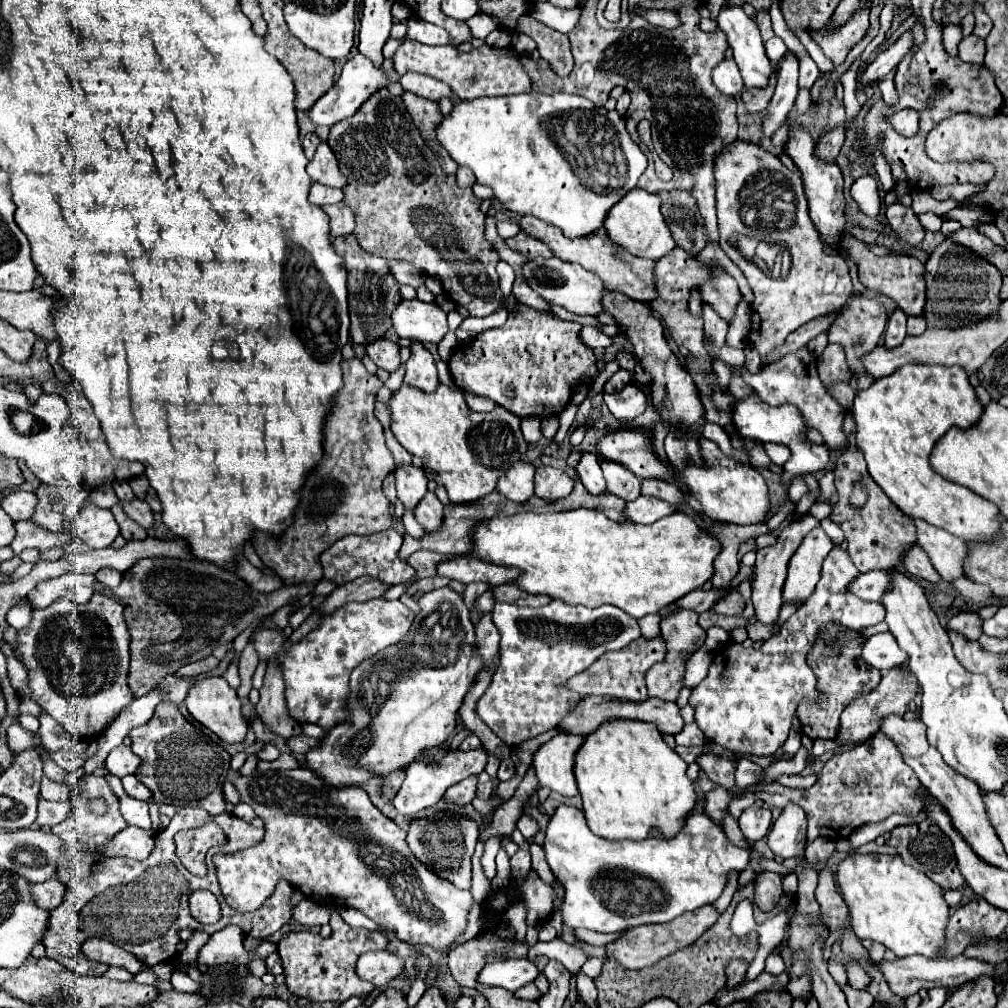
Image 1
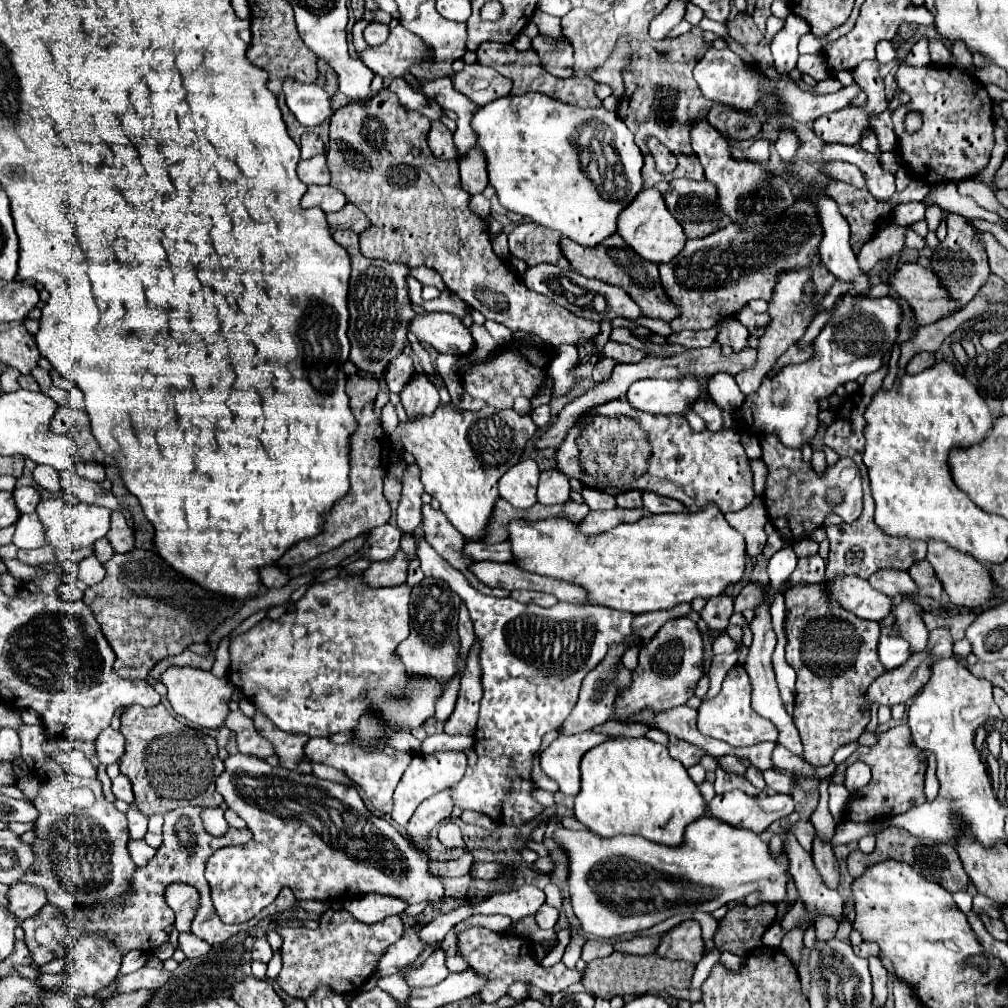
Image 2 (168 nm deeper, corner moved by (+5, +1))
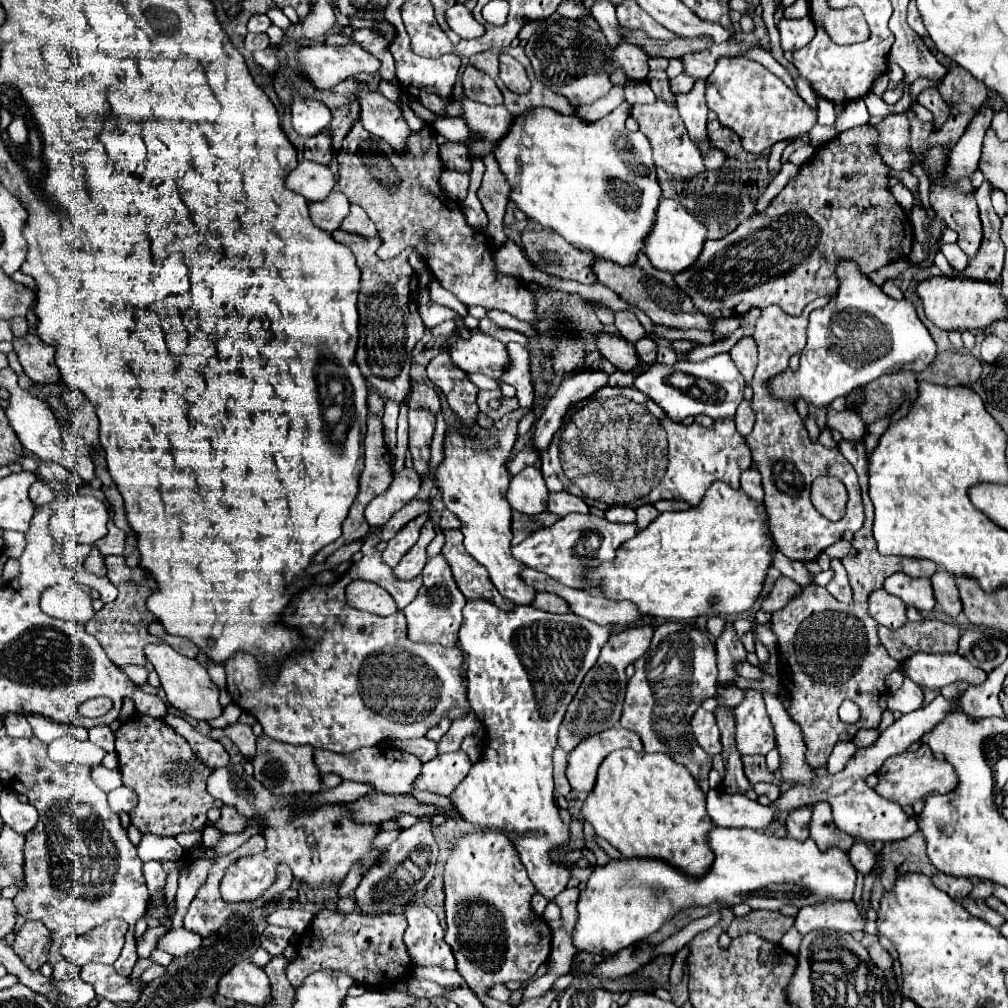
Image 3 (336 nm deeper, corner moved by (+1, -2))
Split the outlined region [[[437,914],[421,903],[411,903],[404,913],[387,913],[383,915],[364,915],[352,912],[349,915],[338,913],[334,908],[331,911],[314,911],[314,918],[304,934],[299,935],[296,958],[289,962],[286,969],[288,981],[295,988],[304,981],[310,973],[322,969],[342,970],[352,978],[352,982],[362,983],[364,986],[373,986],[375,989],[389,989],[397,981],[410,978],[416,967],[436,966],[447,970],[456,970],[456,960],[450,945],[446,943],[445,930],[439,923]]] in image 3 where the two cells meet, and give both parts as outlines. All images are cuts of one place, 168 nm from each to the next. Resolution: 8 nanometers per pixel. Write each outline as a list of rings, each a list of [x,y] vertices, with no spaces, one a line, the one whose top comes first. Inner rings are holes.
[[[421,903],[408,905],[404,916],[407,928],[403,940],[413,966],[436,966],[456,970],[456,960],[450,945],[446,943],[445,930],[437,914]]]
[[[314,911],[314,918],[304,934],[299,935],[296,958],[286,969],[288,981],[295,988],[310,973],[322,969],[342,970],[352,978],[352,982],[373,986],[375,989],[389,989],[397,981],[410,978],[415,971],[403,940],[407,928],[404,913],[364,915],[352,912],[349,915],[331,911]]]

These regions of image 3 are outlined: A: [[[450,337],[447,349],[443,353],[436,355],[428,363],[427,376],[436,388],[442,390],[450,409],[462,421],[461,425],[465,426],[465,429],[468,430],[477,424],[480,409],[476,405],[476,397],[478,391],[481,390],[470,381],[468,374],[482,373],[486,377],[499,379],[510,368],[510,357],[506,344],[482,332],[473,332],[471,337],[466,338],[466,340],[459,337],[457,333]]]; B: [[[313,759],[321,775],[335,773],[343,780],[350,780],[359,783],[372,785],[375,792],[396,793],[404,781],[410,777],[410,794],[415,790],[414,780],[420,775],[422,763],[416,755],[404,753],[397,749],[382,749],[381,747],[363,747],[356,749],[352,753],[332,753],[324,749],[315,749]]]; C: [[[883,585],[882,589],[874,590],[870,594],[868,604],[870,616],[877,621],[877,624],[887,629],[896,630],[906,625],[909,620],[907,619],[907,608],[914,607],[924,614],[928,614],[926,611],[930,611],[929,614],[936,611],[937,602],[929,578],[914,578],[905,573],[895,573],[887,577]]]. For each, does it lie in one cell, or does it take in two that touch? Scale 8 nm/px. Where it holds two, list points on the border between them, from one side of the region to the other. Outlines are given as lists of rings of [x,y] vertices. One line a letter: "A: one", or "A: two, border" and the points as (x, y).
A: two, border (446, 349), (451, 359), (467, 374)
B: one
C: two, border (882, 588), (897, 596), (907, 607)

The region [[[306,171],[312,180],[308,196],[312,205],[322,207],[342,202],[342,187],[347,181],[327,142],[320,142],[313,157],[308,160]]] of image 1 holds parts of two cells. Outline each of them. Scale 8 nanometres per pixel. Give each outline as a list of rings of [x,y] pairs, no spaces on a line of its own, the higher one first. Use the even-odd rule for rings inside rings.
[[[320,142],[313,157],[308,160],[306,171],[315,183],[334,188],[342,188],[347,184],[346,178],[341,174],[337,158],[327,142]]]
[[[312,182],[308,196],[308,200],[312,205],[322,207],[324,205],[342,202],[342,199],[344,199],[342,188],[334,188]]]

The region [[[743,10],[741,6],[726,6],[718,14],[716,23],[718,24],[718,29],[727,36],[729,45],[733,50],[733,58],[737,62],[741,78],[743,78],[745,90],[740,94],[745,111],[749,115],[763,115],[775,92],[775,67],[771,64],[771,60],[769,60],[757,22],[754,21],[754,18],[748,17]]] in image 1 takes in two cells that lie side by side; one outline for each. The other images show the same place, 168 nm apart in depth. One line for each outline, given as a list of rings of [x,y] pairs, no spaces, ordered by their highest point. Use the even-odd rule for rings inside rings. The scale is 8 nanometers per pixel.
[[[726,6],[718,14],[716,23],[718,24],[718,29],[727,36],[729,45],[733,50],[733,58],[737,62],[745,88],[763,89],[768,87],[770,78],[775,73],[775,67],[771,64],[771,60],[769,60],[757,22],[754,21],[754,18],[748,17],[743,10],[741,6]]]
[[[772,74],[769,85],[766,88],[758,89],[751,88],[743,90],[741,94],[741,100],[743,100],[745,111],[749,115],[760,114],[763,115],[763,112],[767,110],[768,103],[774,95],[776,86],[776,74]]]

